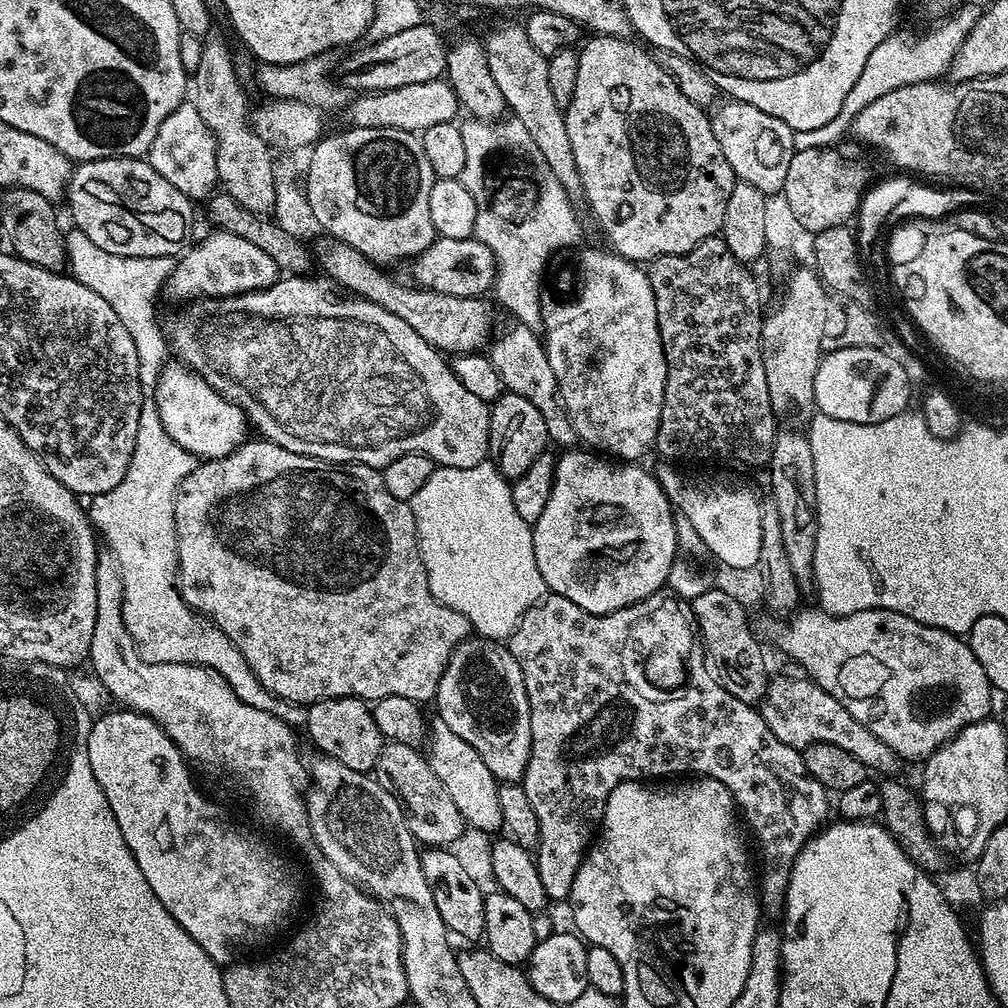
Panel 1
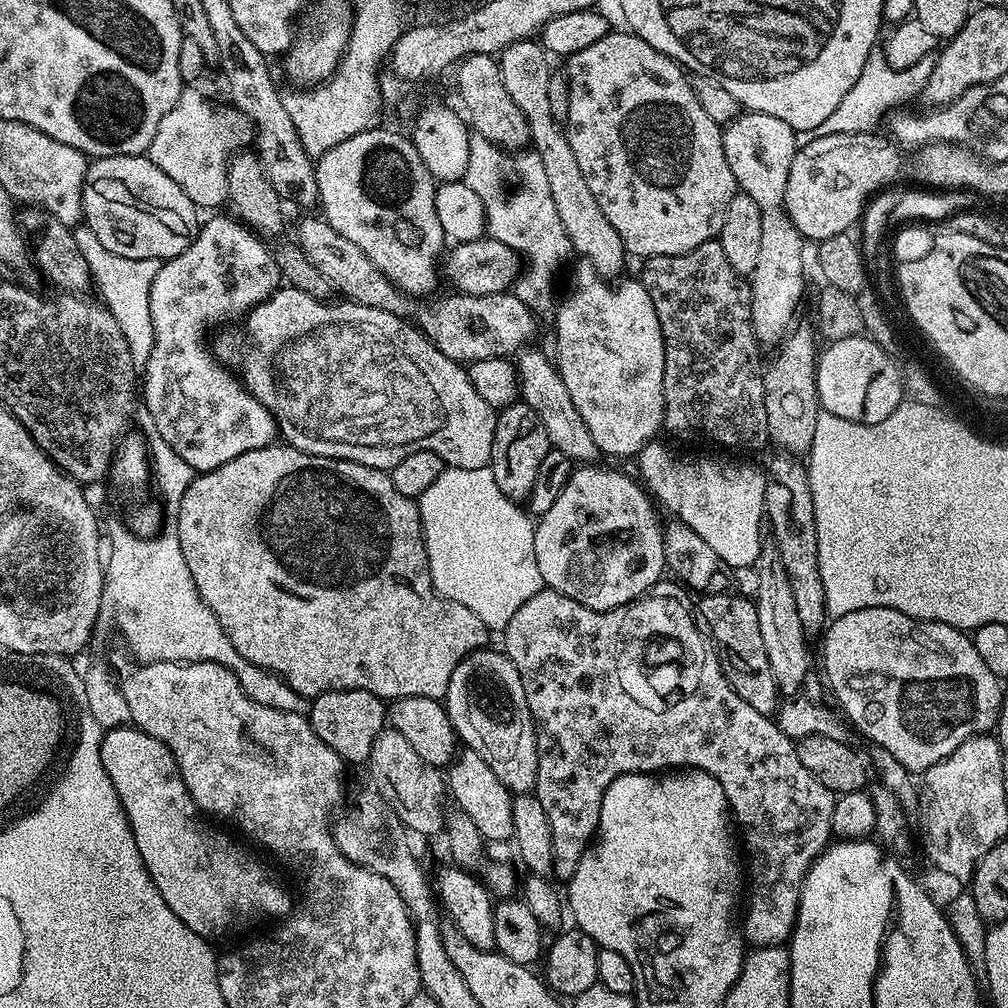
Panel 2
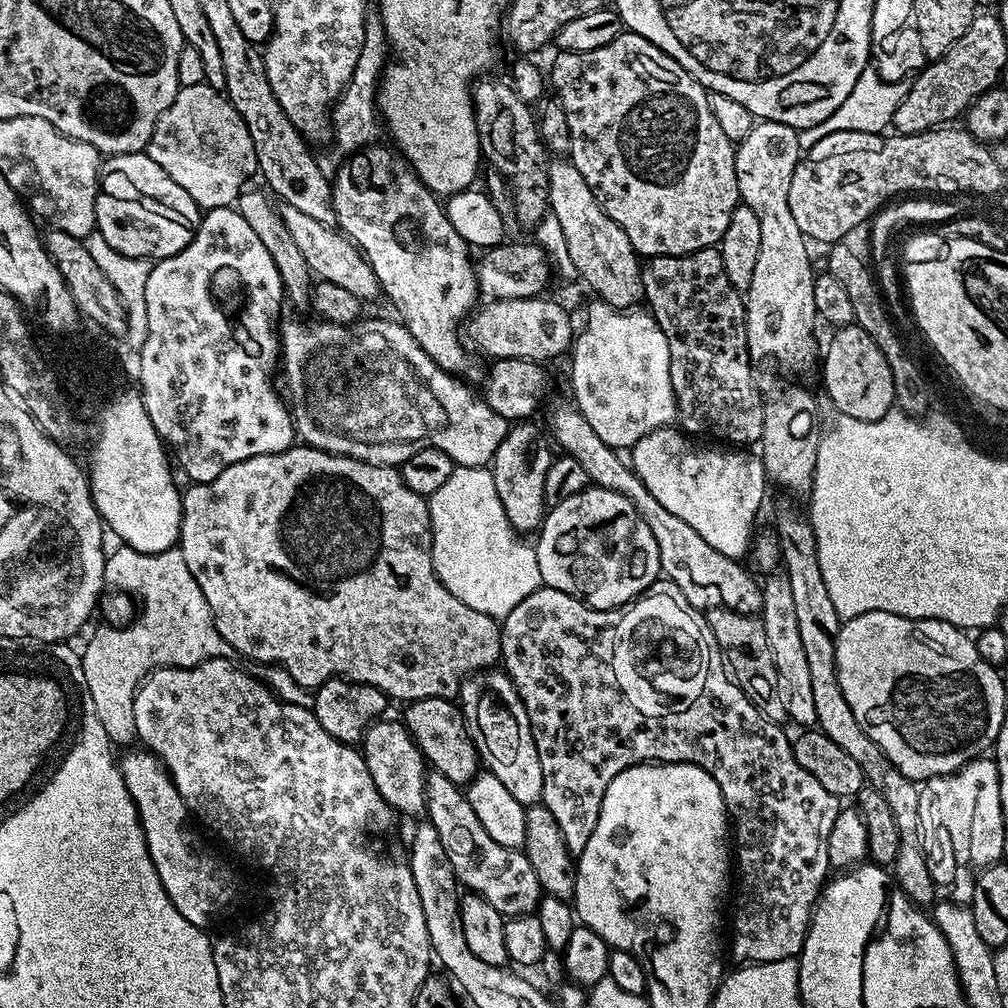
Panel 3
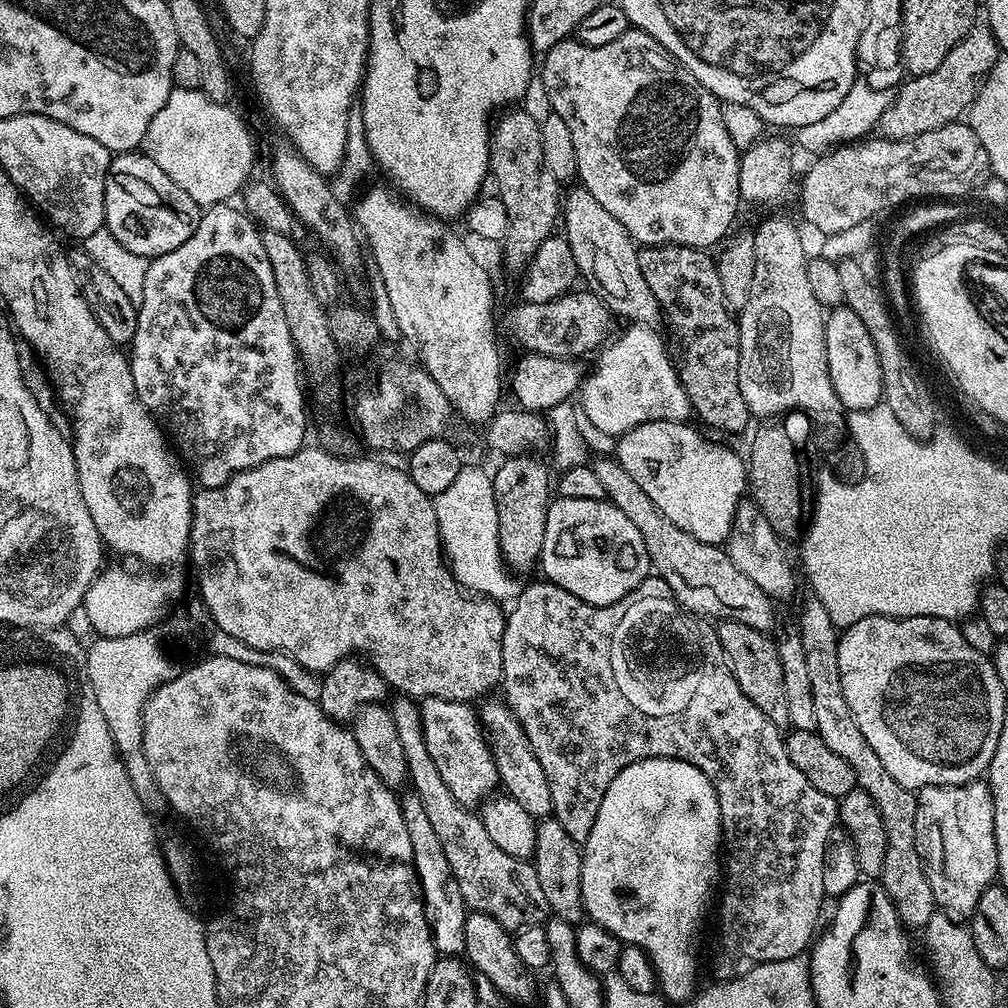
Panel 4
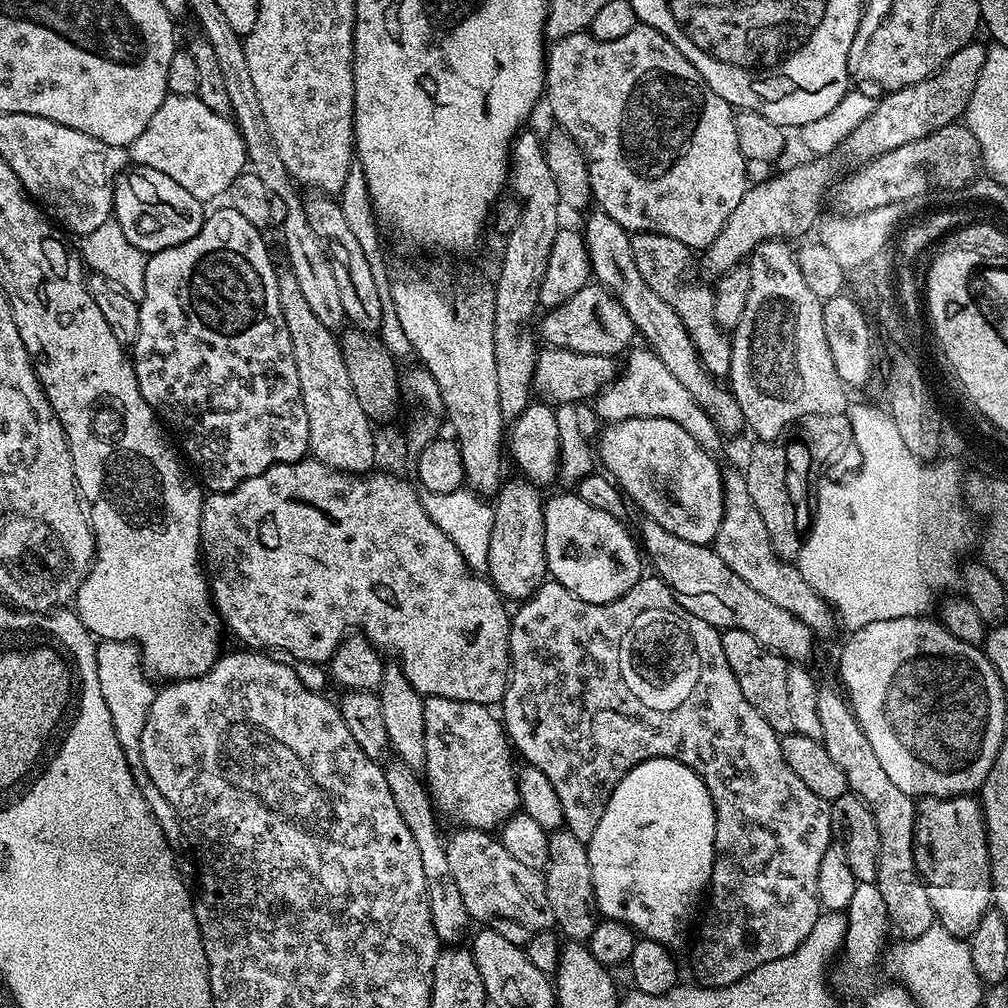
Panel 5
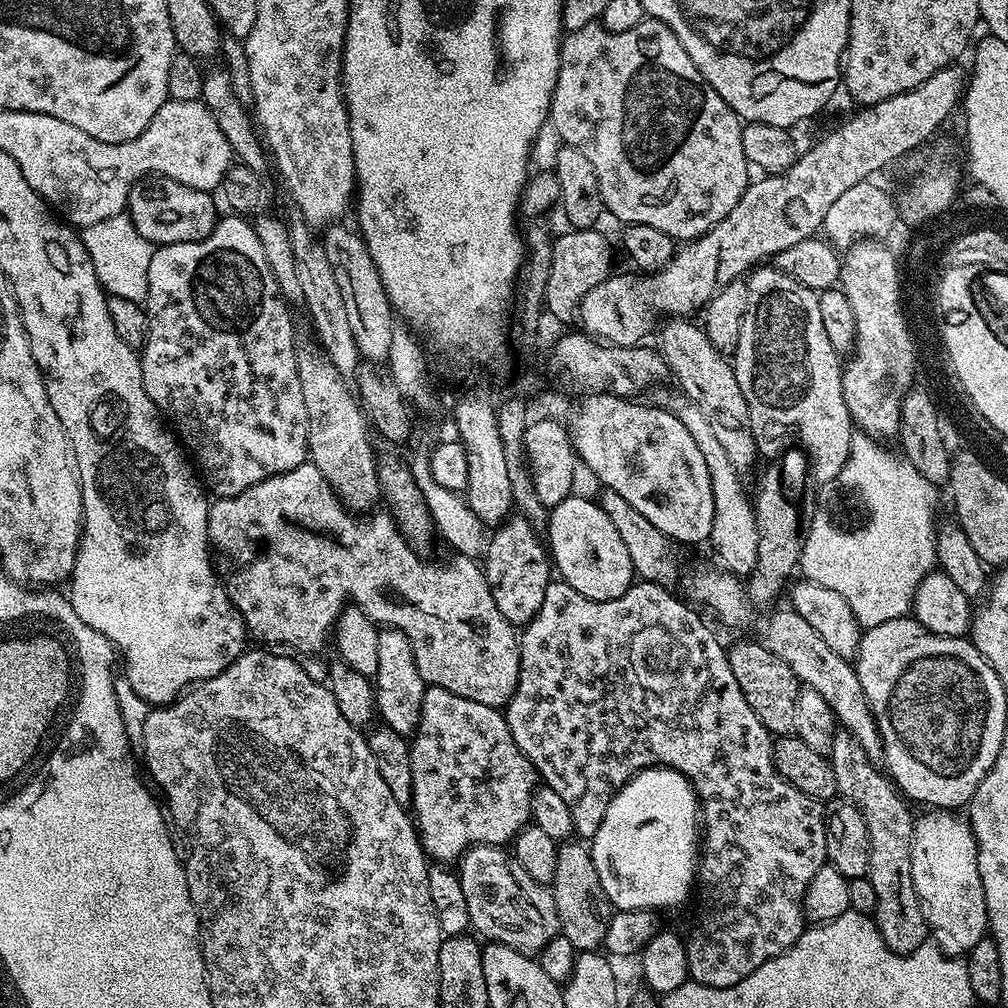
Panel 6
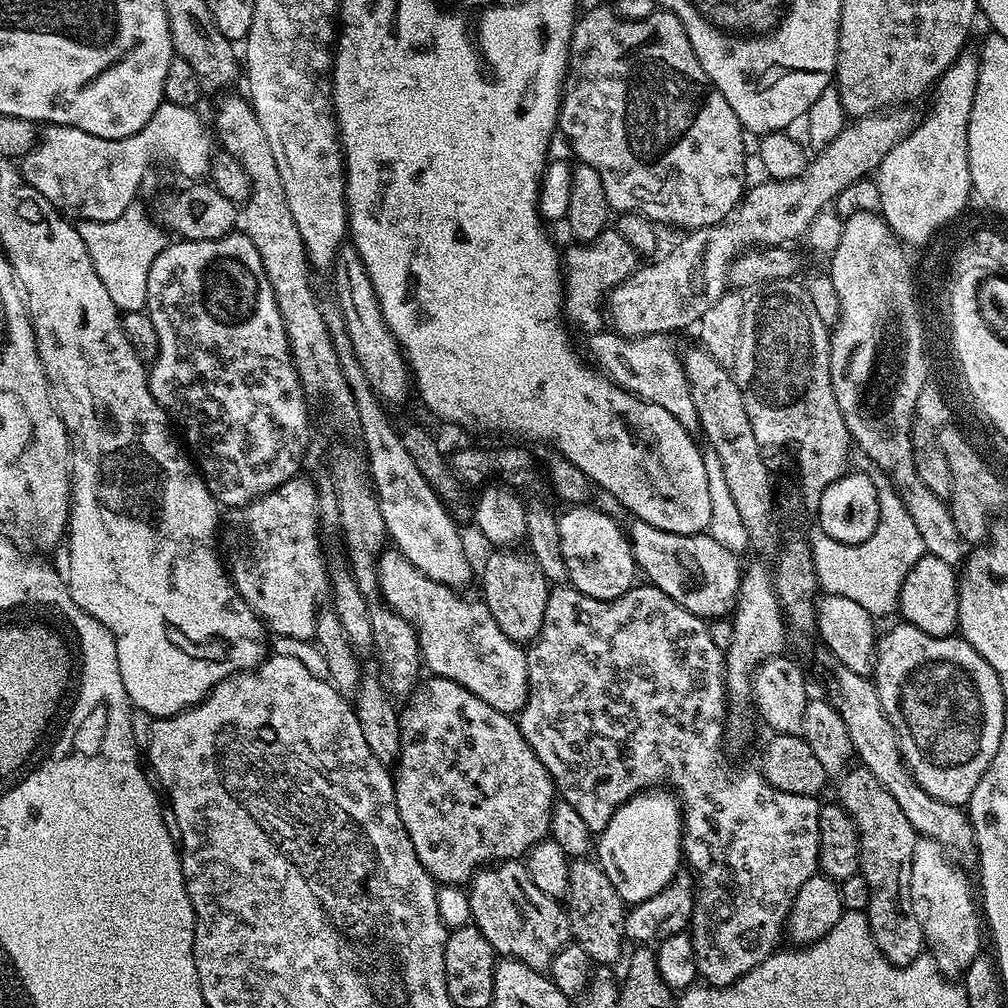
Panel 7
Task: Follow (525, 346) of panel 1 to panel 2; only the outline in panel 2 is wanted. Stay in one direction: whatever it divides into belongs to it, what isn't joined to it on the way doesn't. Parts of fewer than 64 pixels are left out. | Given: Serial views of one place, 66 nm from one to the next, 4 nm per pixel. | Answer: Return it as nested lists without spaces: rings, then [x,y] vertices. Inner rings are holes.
[[[529,346],[515,357],[516,379],[518,381],[518,396],[523,403],[538,414],[538,422],[546,429],[546,438],[552,448],[562,450],[566,458],[577,465],[592,466],[601,459],[602,453],[598,442],[594,442],[590,430],[586,430],[586,422],[582,422],[582,414],[574,410],[574,401],[570,399],[570,390],[566,390],[566,382],[562,382],[560,372],[555,363],[547,360],[539,347]]]

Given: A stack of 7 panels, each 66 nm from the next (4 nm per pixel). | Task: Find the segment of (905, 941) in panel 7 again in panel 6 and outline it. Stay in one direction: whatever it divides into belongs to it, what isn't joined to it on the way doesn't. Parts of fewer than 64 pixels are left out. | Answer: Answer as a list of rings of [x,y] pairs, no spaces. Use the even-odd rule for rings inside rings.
[[[837,731],[832,739],[830,759],[837,793],[843,799],[852,801],[862,818],[866,818],[866,830],[872,843],[866,878],[870,886],[874,886],[876,895],[876,928],[886,946],[890,946],[890,950],[905,956],[918,950],[918,946],[925,944],[930,936],[928,923],[920,909],[918,894],[914,890],[914,878],[910,874],[910,842],[914,812],[908,809],[909,801],[901,795],[892,780],[877,767],[866,754],[866,750],[858,746],[858,742],[848,731]]]

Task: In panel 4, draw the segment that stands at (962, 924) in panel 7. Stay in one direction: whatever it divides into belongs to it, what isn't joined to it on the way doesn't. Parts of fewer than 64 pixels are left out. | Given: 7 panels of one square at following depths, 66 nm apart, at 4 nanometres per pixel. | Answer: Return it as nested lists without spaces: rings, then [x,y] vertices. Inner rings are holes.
[[[983,779],[972,780],[958,786],[926,786],[915,793],[916,797],[916,849],[924,863],[926,882],[934,894],[937,909],[953,918],[971,917],[982,890],[997,879],[998,846],[994,842],[994,802],[992,792]]]

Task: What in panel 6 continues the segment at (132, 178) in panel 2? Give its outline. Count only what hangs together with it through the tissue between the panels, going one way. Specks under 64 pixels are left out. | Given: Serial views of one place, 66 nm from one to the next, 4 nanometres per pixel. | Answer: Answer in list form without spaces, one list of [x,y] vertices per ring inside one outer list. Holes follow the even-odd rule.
[[[152,178],[135,184],[130,190],[126,214],[134,222],[138,234],[153,246],[194,242],[206,238],[214,230],[218,213],[212,198],[212,192],[194,190],[190,186],[182,186],[182,182]]]

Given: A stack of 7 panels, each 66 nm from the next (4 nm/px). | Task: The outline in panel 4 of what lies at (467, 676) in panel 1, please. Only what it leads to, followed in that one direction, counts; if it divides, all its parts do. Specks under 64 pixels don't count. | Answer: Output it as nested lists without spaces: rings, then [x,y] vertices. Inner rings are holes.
[[[500,698],[492,699],[485,699],[479,705],[478,715],[480,727],[484,729],[488,737],[492,757],[500,775],[499,787],[507,796],[514,798],[514,802],[518,802],[518,806],[522,806],[526,814],[530,814],[533,818],[551,817],[552,799],[550,798],[550,782],[546,782],[546,770],[542,770],[542,762],[538,762],[518,718],[508,709],[507,703]]]

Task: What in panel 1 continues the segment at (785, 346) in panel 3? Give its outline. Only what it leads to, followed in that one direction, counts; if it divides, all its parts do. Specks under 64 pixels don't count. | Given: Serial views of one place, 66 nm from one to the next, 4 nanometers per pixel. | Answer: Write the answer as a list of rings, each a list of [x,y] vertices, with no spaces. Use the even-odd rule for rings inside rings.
[[[733,99],[724,103],[711,113],[710,119],[714,138],[718,138],[718,146],[722,146],[722,154],[726,154],[726,162],[730,162],[737,181],[758,186],[758,190],[766,194],[783,193],[790,158],[798,150],[797,133],[786,126],[782,118],[766,114],[766,110],[758,110],[758,106]]]

